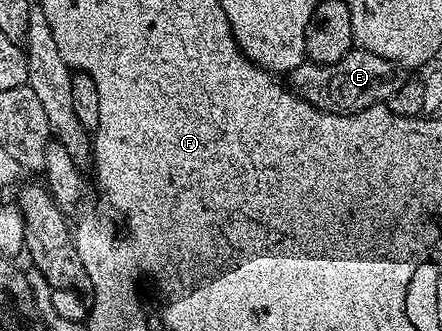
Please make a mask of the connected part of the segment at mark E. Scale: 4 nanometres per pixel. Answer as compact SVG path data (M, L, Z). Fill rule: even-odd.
M358 49L349 50L339 63L330 65L314 65L306 63L295 67L287 74L288 88L296 97L302 97L317 109L335 115L351 115L363 111L372 105L388 102L389 97L399 88L397 81L398 66L379 55L371 55L371 51Z

